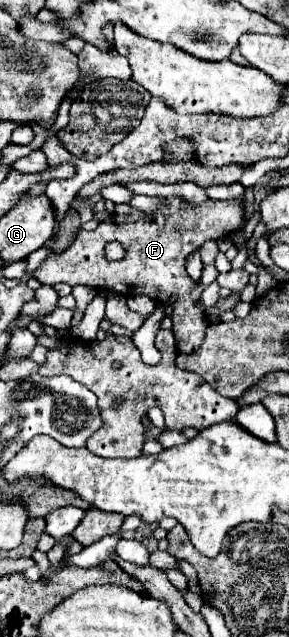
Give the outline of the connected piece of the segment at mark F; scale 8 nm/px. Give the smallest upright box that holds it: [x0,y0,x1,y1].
[32,197,246,353]

